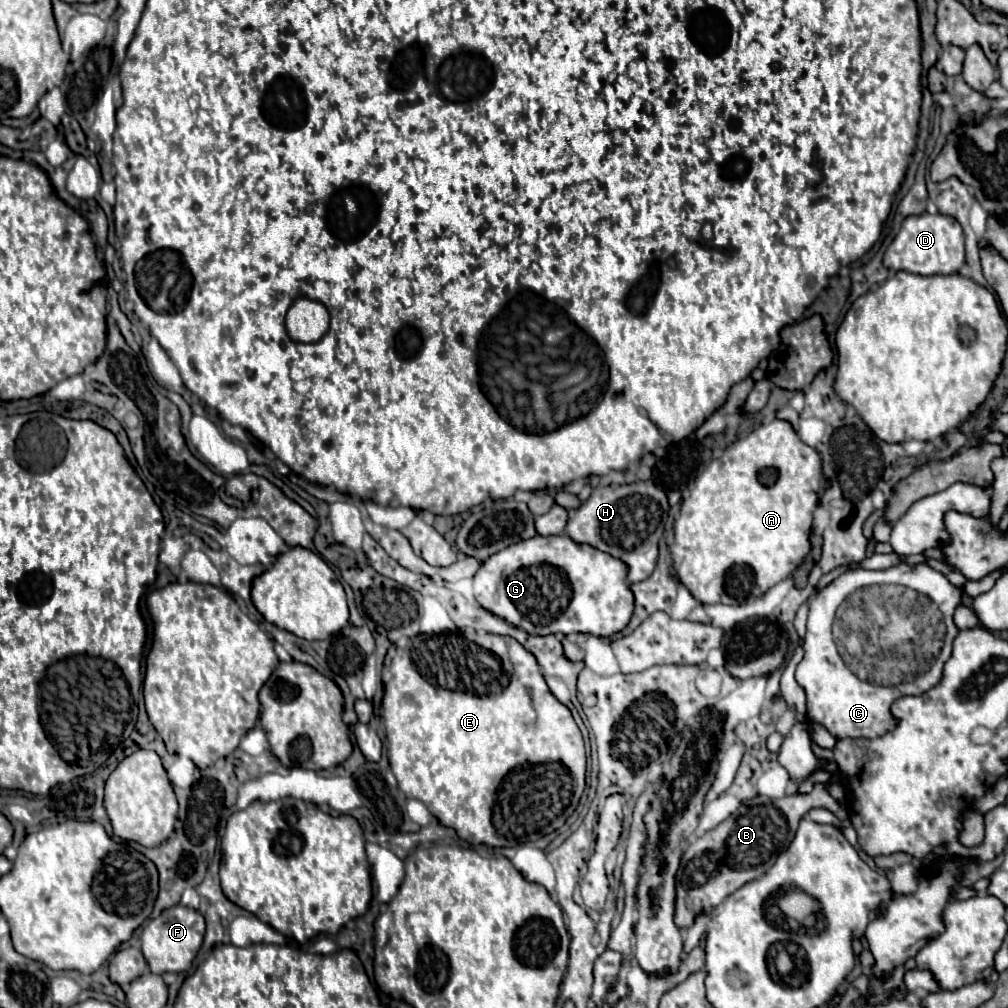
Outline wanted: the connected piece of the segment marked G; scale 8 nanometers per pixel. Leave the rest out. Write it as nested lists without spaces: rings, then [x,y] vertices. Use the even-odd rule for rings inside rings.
[[[536,534],[528,542],[518,542],[516,546],[506,546],[500,554],[492,554],[492,558],[488,558],[488,562],[484,562],[474,576],[474,596],[486,610],[502,616],[506,622],[526,632],[536,632],[542,636],[556,632],[582,632],[608,638],[628,626],[634,610],[634,598],[626,574],[628,566],[624,562],[592,546],[572,542],[568,534],[552,538]],[[550,576],[568,578],[572,586],[572,598],[568,604],[564,598],[552,598]]]

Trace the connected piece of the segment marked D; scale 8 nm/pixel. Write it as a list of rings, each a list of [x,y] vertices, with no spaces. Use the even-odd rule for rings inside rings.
[[[916,214],[902,222],[900,232],[888,246],[884,254],[884,266],[888,270],[906,270],[912,274],[932,276],[932,274],[954,274],[964,264],[964,232],[960,222],[944,214]]]

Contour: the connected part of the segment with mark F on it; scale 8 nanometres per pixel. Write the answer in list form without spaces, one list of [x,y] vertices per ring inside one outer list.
[[[176,904],[168,910],[164,910],[158,918],[150,920],[142,932],[142,952],[144,958],[154,974],[164,972],[186,972],[192,966],[192,960],[202,946],[204,938],[204,918],[200,912],[184,908],[182,904]]]

